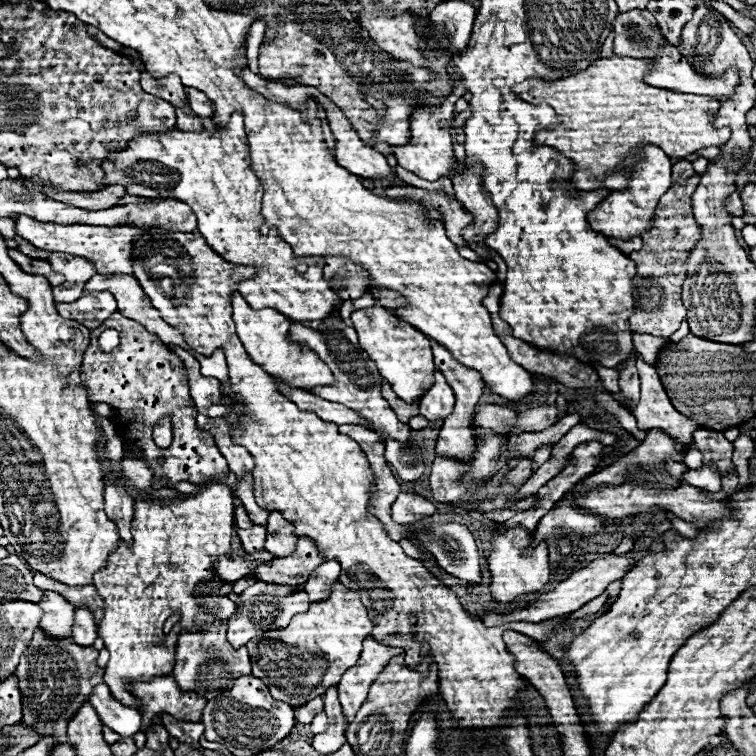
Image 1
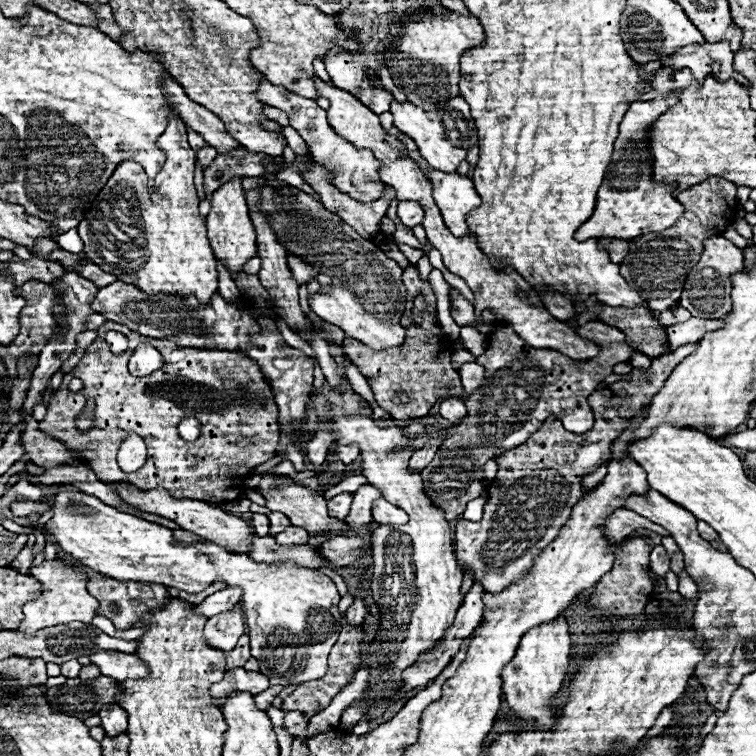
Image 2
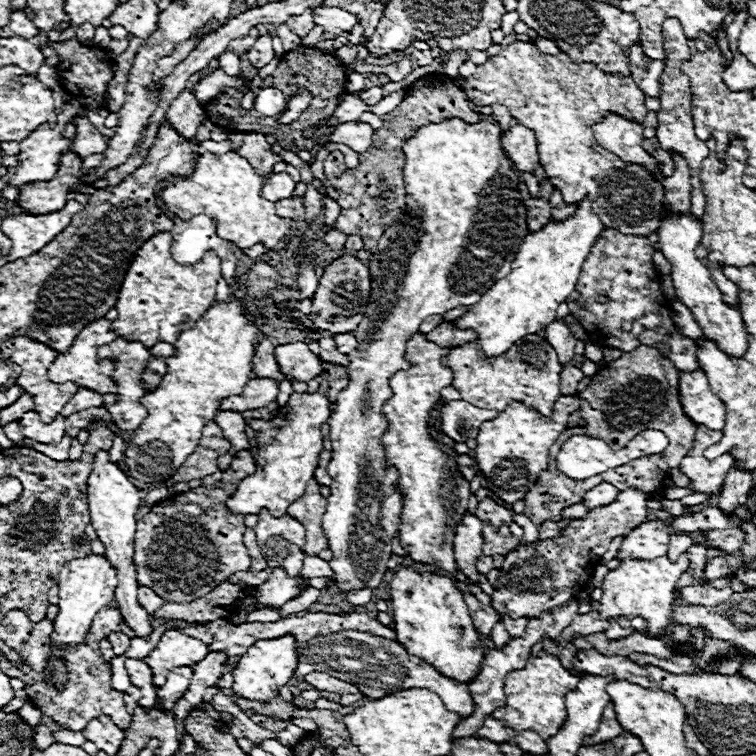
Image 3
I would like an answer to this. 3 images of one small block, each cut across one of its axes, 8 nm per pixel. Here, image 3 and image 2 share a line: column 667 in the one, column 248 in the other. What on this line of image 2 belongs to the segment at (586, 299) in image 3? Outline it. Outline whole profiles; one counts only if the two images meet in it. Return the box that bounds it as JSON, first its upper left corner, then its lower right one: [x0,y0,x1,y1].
[92,282,314,456]

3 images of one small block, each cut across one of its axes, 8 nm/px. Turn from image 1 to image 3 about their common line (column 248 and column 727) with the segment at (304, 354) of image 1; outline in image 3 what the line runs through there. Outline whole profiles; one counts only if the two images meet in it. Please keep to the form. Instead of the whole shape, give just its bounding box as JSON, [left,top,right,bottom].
[658,212,748,358]

